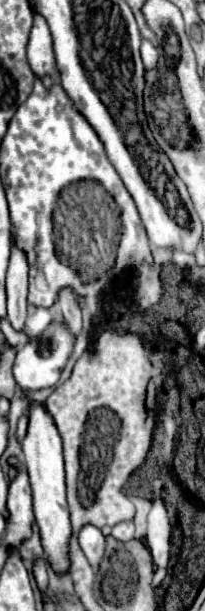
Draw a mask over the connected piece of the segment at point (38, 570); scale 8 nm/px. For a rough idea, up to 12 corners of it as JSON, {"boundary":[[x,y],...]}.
{"boundary":[[41,559],[35,563],[33,573],[43,595],[47,589],[47,571]]}

